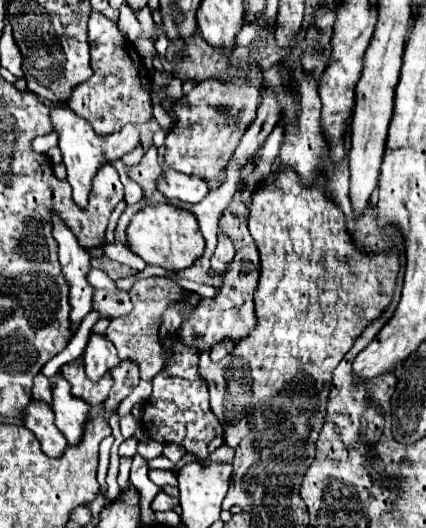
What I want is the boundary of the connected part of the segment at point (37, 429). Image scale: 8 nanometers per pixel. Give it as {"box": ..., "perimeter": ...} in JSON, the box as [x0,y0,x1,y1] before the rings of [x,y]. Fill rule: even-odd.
{"box":[22,401,68,457],"perimeter":[[[30,401],[28,415],[24,415],[22,421],[36,435],[36,439],[42,445],[42,451],[48,457],[60,457],[60,455],[64,455],[64,451],[68,447],[68,441],[54,427],[54,413],[52,413],[52,409],[46,403],[42,403],[42,401]]]}

